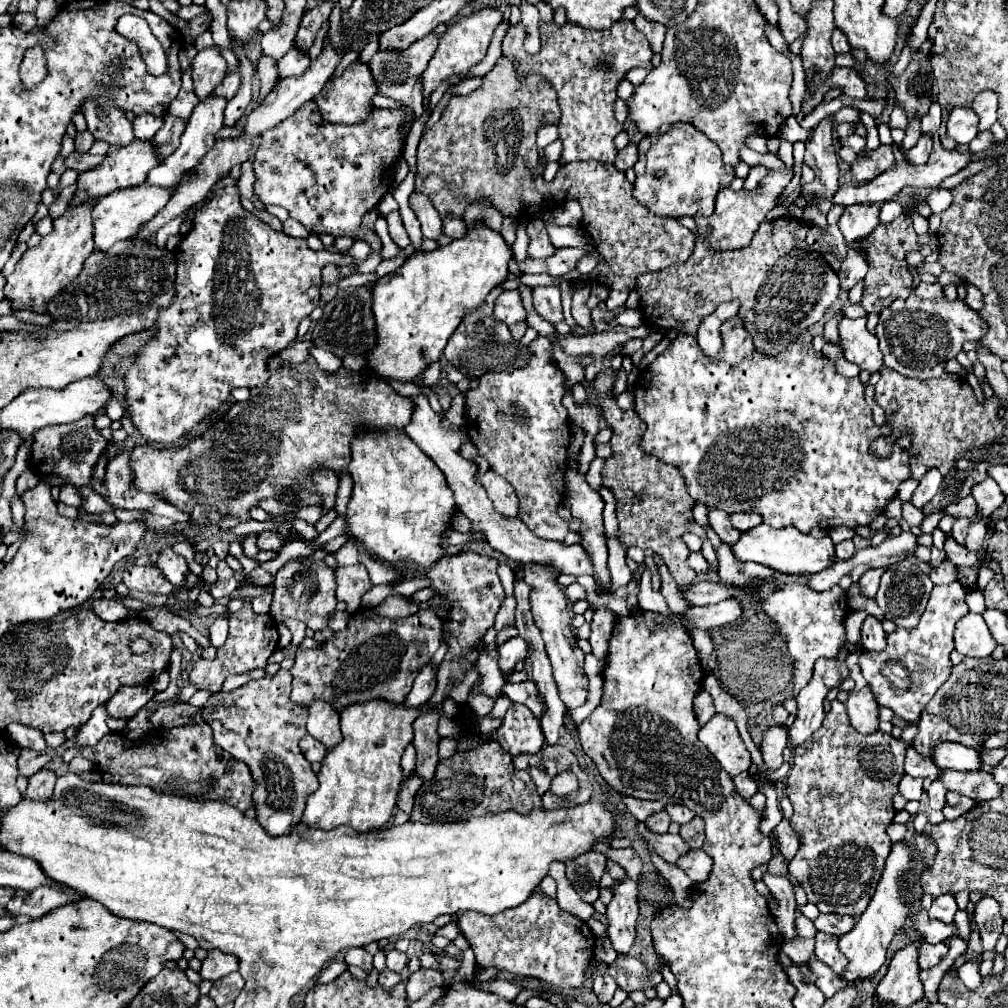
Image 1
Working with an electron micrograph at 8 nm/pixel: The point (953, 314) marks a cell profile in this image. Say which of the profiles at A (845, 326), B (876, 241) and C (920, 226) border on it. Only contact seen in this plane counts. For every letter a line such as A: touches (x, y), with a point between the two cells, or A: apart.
A: touches (880, 349)
B: touches (894, 300)
C: apart

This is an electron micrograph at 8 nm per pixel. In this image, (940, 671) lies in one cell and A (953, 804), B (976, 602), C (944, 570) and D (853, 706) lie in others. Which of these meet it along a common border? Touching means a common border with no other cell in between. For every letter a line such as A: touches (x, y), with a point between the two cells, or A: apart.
A: apart
B: touches (964, 599)
C: touches (946, 584)
D: touches (874, 696)

